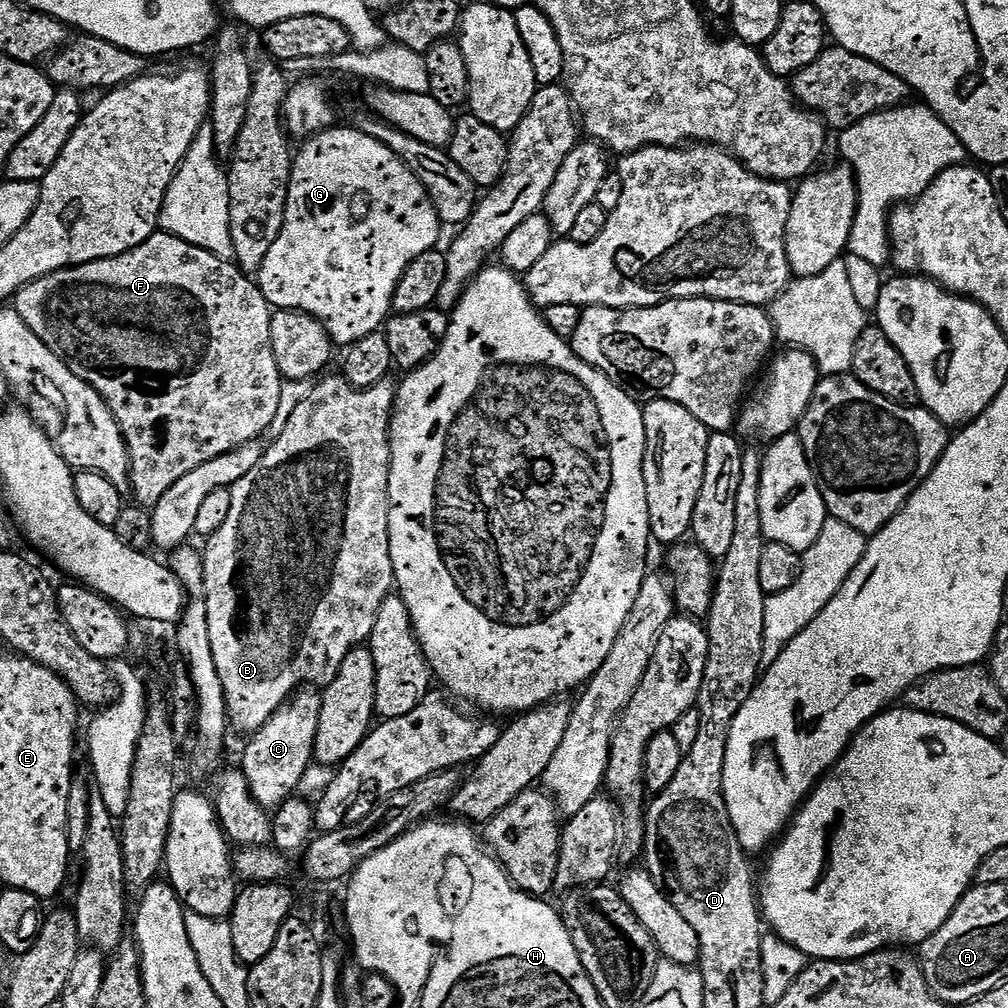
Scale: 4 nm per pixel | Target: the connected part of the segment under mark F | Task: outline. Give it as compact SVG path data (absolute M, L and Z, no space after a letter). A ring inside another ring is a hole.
M158 230L142 246L130 250L126 254L118 254L114 258L95 260L82 266L74 266L66 270L58 270L46 278L38 278L20 289L14 297L16 312L70 366L82 382L86 382L106 402L106 406L114 414L118 426L124 435L130 458L130 478L132 479L132 496L148 510L156 507L157 502L178 482L178 478L186 478L190 470L198 470L202 462L210 462L222 454L243 444L259 441L267 433L274 416L278 411L279 398L282 395L282 377L278 370L278 362L274 362L274 345L270 342L270 322L273 307L262 294L259 283L251 275L245 274L230 260L223 260L210 250L202 250L198 246L190 246L190 242L182 242L182 238L171 236L169 232Z

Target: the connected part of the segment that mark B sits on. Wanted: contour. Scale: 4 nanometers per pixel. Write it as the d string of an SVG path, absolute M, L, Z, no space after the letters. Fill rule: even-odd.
M325 375L313 387L304 401L299 402L290 414L281 436L264 448L264 456L237 484L233 484L230 515L222 522L222 530L207 537L208 549L203 549L204 594L206 618L210 622L210 650L214 650L214 666L218 666L218 678L222 678L222 690L228 707L228 719L233 729L251 734L258 731L280 708L284 707L297 691L305 686L326 686L334 682L338 666L342 666L350 650L367 645L372 637L374 622L378 622L378 610L382 602L394 592L394 566L390 558L390 534L388 533L388 483L392 461L392 409L396 407L397 385L391 379L378 382L369 388L355 388L343 375Z

